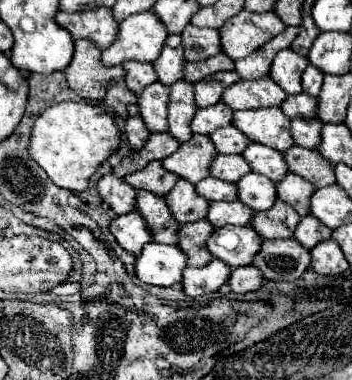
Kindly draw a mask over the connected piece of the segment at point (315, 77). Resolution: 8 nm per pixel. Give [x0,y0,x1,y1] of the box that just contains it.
[303,65,325,97]

